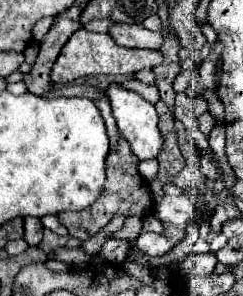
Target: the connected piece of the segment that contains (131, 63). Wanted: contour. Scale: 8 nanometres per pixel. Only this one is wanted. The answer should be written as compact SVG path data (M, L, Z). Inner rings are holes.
M79 29L73 33L73 37L65 43L61 49L53 69L51 69L51 81L55 85L65 85L71 83L79 77L87 75L97 75L97 73L111 73L111 75L135 75L139 69L145 67L157 67L163 61L159 51L151 49L127 49L115 43L115 39L109 33L93 33L87 29Z

